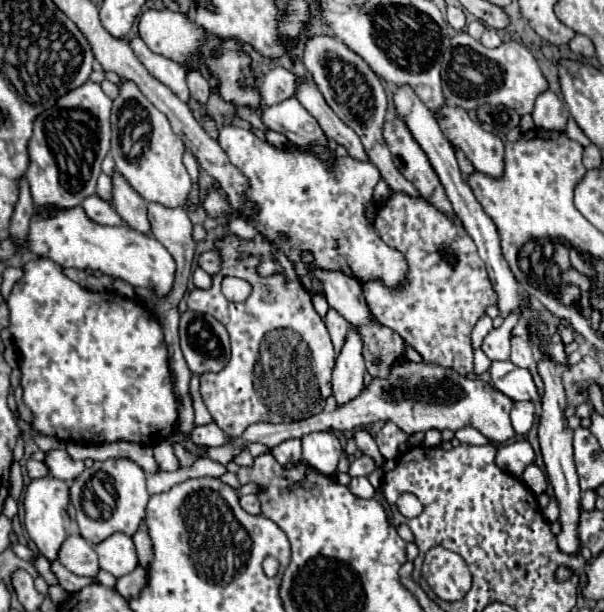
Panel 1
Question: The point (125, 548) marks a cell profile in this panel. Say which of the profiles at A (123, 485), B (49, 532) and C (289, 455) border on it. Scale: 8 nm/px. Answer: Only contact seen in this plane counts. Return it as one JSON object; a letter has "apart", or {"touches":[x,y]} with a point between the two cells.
{"A":{"touches":[111,535]},"B":"apart","C":"apart"}

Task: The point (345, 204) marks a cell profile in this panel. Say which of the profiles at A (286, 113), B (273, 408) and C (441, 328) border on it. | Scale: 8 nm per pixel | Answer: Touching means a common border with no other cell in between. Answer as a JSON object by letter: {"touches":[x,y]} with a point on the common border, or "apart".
{"A":{"touches":[300,150]},"B":{"touches":[287,259]},"C":{"touches":[395,249]}}

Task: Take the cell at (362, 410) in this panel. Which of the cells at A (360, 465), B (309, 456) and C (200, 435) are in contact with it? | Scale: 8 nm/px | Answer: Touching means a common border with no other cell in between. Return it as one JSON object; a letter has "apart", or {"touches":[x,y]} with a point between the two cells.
{"A":"apart","B":{"touches":[317,431]},"C":{"touches":[218,445]}}

